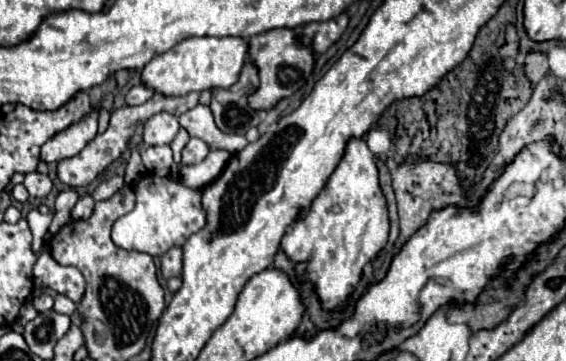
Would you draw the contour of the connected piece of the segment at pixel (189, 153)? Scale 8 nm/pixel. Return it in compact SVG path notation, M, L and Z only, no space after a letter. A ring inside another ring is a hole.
M193 137L193 139L189 139L189 143L181 151L181 165L199 163L199 161L203 161L207 157L207 153L209 153L207 143L197 139L197 137Z

